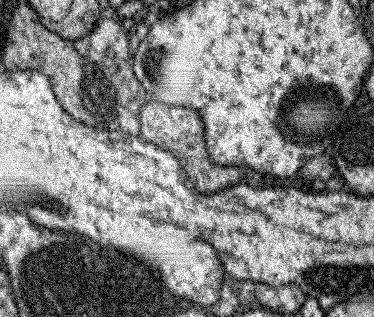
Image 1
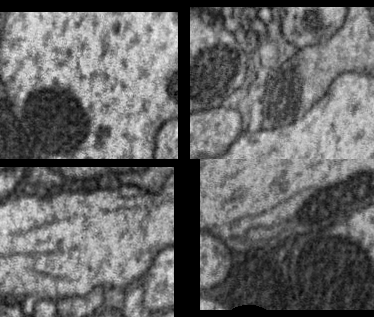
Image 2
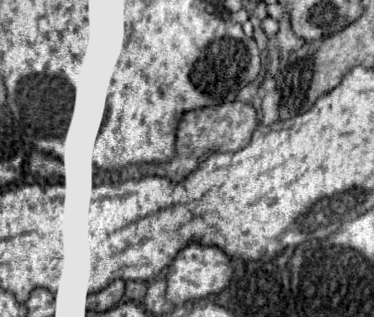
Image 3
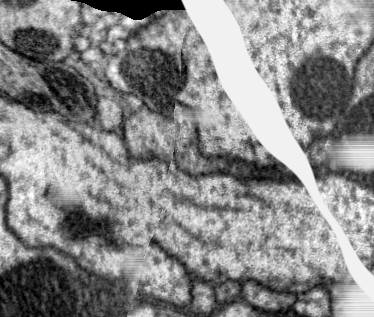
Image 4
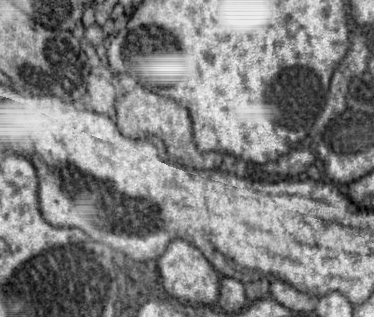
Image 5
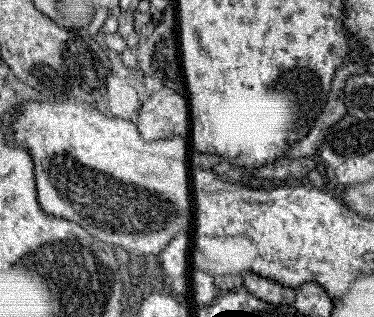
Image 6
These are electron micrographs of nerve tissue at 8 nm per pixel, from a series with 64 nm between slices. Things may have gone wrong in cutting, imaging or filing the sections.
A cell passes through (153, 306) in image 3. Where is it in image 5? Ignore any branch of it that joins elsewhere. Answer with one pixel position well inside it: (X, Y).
(232, 291)

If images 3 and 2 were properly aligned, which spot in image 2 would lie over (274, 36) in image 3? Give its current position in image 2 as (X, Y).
(266, 42)

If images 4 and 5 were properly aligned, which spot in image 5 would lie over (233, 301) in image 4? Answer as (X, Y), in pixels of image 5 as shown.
(263, 301)

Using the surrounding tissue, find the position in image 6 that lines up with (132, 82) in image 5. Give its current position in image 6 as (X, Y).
(157, 87)

